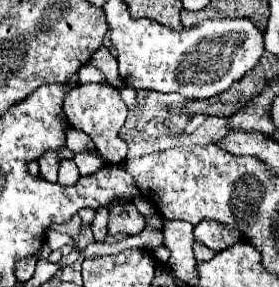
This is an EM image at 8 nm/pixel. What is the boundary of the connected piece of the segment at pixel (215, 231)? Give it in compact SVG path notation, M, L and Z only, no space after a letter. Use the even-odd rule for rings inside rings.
M201 220L195 226L193 234L195 234L195 242L201 242L217 252L243 240L243 232L239 228L229 228L221 222L211 222L211 220Z

